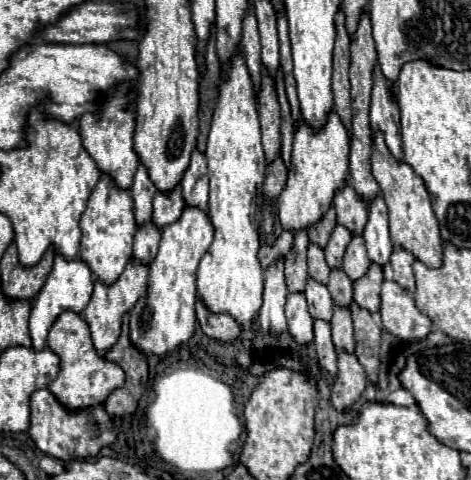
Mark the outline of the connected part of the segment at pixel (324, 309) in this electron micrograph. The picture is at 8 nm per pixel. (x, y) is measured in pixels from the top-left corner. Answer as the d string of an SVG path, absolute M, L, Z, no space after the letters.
M309 278L307 286L305 286L305 296L307 296L309 312L311 312L313 318L331 320L331 316L333 316L333 298L331 298L325 284Z

